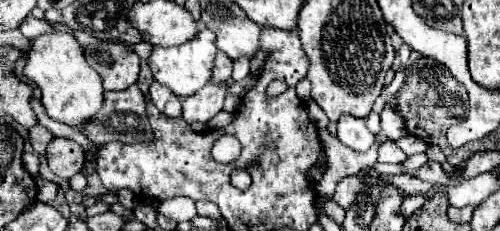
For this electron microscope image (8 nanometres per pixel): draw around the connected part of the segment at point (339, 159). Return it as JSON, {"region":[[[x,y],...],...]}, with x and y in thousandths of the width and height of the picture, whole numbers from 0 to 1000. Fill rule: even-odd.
{"region":[[[652,563],[640,571],[640,606],[644,606],[644,632],[656,675],[656,727],[644,762],[644,779],[632,797],[632,823],[640,848],[664,848],[672,788],[680,771],[720,753],[720,745],[744,727],[756,684],[756,632],[776,615],[780,597],[764,571],[752,580],[752,615],[736,658],[712,658],[712,649],[688,632],[672,589],[660,589]]]}

